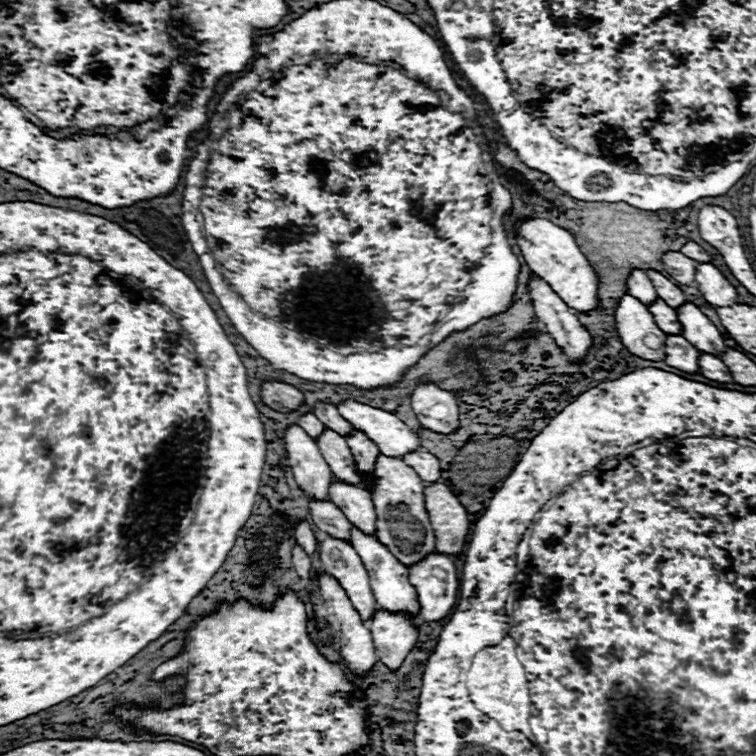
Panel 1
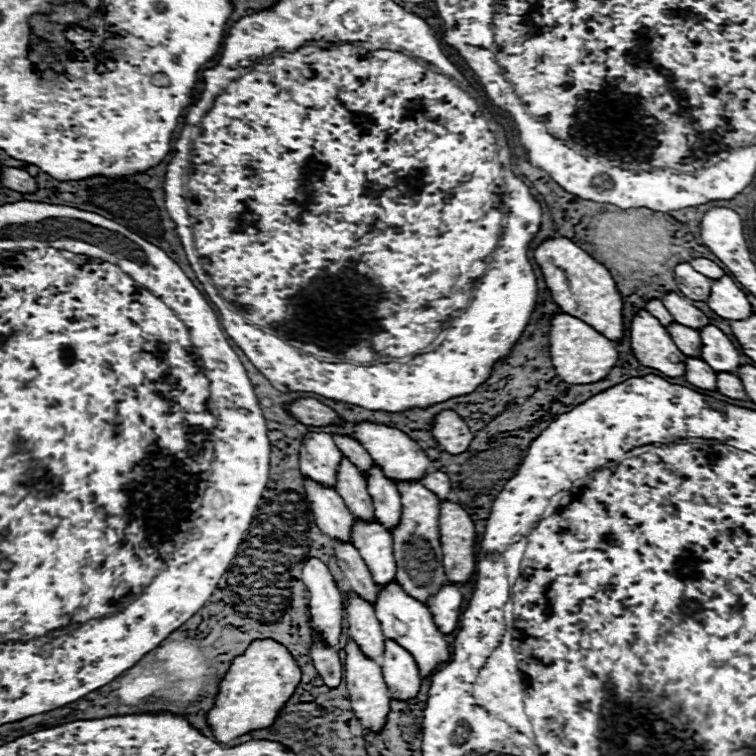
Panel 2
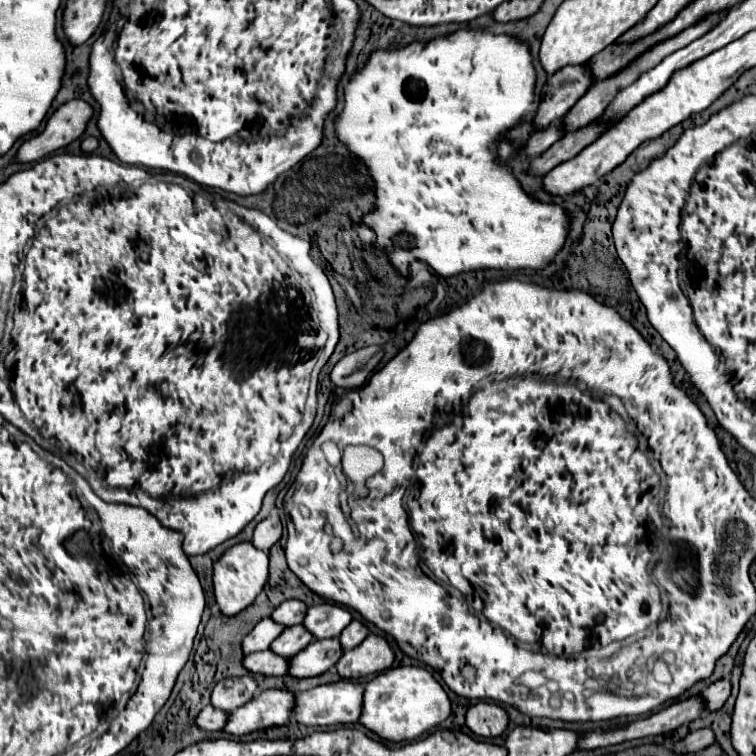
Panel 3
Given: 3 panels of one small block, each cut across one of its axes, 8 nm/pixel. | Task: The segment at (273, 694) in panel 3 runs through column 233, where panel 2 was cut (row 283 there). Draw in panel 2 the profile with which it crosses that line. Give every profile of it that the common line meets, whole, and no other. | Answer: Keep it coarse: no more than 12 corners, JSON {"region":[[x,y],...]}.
{"region":[[728,276],[712,282],[708,306],[724,320],[754,314]]}

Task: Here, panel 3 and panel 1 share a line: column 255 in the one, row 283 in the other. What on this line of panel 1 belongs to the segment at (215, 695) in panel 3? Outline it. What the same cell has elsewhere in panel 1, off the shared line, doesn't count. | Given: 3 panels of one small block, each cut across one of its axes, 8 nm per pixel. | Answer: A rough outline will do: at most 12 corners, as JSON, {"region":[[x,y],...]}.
{"region":[[682,252],[662,256],[664,270],[684,286],[692,286],[696,262]]}

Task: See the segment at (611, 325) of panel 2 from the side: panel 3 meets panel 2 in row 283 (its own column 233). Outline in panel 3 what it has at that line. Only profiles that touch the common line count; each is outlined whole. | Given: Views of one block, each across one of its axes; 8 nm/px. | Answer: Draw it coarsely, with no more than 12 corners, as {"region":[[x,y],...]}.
{"region":[[252,542],[214,564],[214,596],[226,616],[250,606],[268,580],[268,554]]}

